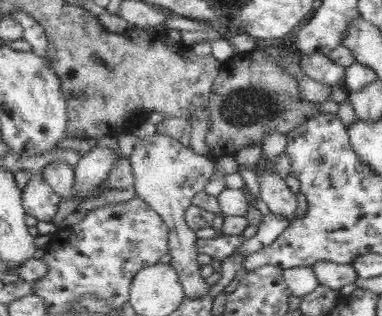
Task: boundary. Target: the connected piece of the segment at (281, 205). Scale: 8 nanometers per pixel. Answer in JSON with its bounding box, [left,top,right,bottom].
[258,164,297,219]

